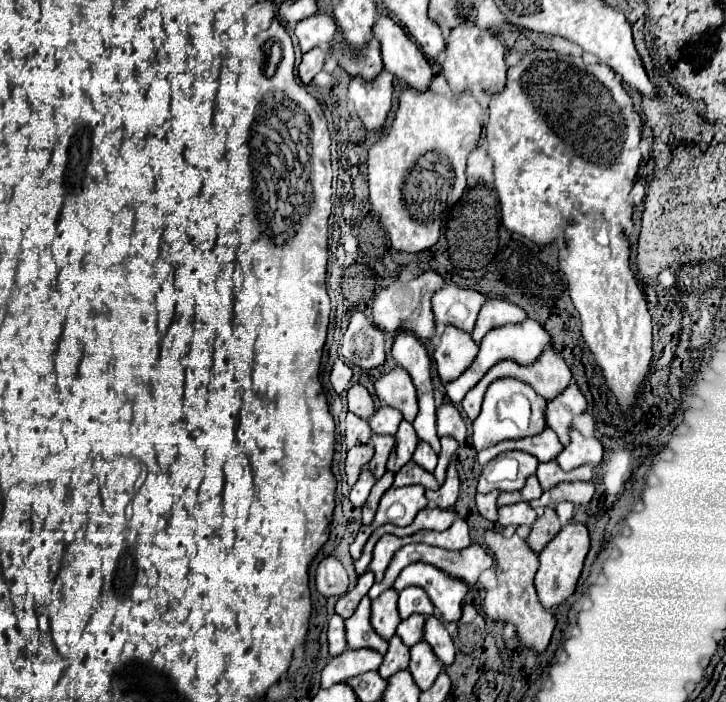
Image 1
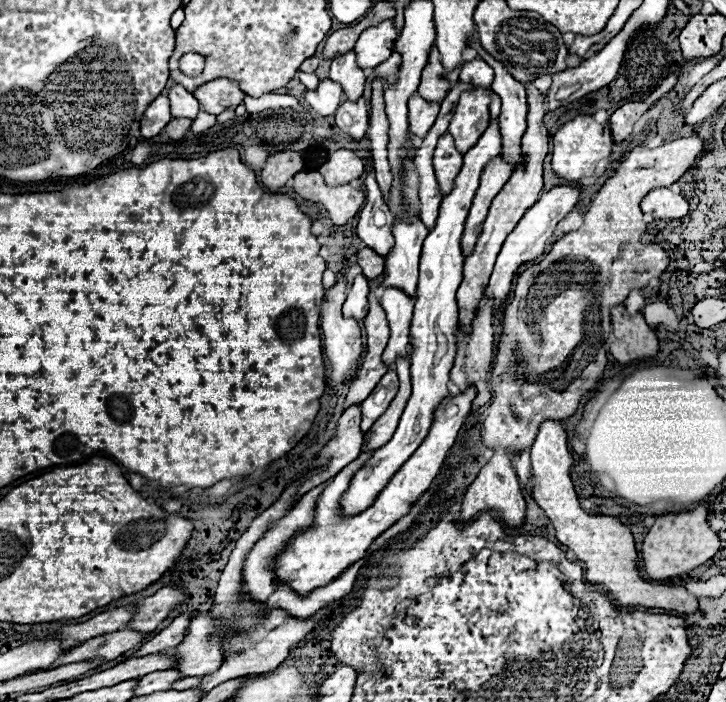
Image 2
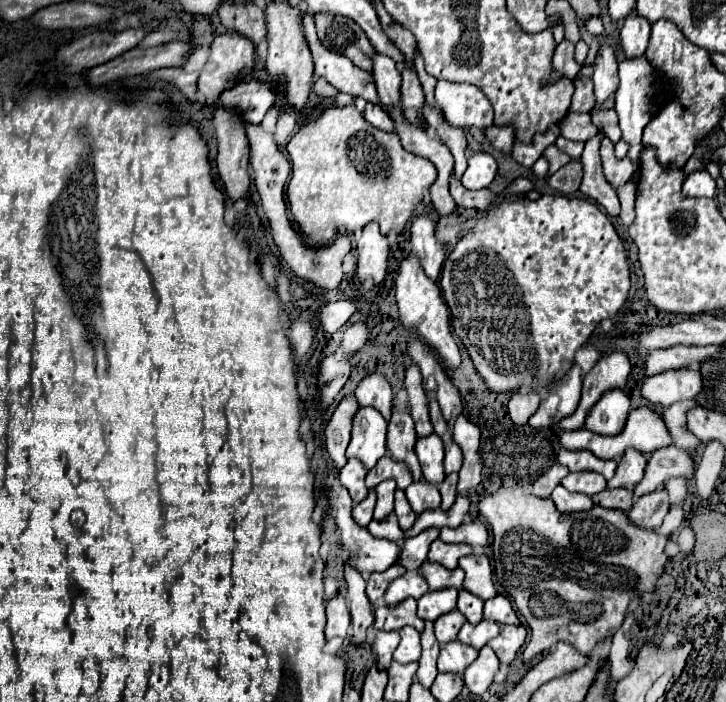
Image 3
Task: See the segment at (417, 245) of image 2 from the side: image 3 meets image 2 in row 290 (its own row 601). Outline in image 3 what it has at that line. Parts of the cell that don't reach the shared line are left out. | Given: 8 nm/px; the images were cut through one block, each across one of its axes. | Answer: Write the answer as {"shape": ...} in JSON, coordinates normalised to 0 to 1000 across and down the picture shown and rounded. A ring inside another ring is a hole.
{"shape":[[[562,852],[559,858],[551,858],[545,866],[534,866],[534,863],[523,863],[518,869],[518,886],[515,895],[518,897],[551,897],[556,892],[567,892],[576,900],[584,897],[584,883],[579,883],[573,877],[573,855]]]}

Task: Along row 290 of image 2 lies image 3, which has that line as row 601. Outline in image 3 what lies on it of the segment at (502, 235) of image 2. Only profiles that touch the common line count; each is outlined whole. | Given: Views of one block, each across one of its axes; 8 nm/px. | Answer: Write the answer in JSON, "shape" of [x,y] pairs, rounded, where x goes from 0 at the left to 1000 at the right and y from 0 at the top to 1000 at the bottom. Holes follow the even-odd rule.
{"shape":[[[634,840],[631,863],[628,866],[639,875],[639,880],[647,889],[658,889],[664,883],[664,863],[667,863],[667,858],[661,852],[656,852],[653,846],[647,846],[642,840]]]}

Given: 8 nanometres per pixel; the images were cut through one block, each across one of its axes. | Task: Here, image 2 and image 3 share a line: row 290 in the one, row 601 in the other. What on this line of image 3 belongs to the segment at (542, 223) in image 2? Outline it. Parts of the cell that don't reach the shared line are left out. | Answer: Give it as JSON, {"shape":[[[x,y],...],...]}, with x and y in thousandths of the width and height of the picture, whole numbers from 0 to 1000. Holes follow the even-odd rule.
{"shape":[[[683,849],[678,855],[669,855],[667,880],[686,886],[686,889],[716,889],[716,883],[713,883],[711,872],[705,869],[705,860],[697,849]]]}

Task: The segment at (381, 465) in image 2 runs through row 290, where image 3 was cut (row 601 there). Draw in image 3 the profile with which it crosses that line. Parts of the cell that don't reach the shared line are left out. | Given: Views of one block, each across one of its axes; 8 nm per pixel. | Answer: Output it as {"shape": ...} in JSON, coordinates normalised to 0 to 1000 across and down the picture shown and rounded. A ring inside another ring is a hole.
{"shape":[[[628,838],[587,843],[576,855],[576,877],[581,883],[598,886],[603,877],[609,877],[614,872],[623,872],[628,866],[628,852],[631,852],[631,840]]]}

